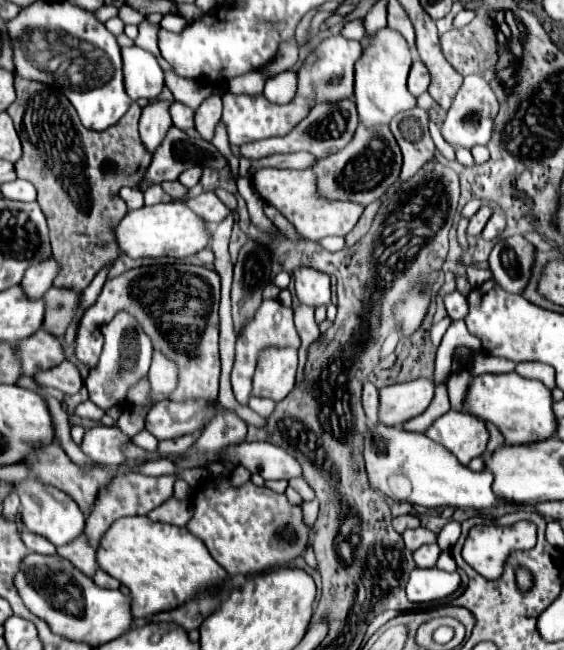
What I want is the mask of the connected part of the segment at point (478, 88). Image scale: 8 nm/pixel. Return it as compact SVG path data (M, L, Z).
M471 74L465 76L459 92L455 94L455 100L447 112L447 120L441 128L443 138L453 146L465 146L465 148L473 148L477 144L487 144L491 140L493 134L493 126L495 126L495 116L499 112L499 100L491 88L491 84L481 76L481 74Z

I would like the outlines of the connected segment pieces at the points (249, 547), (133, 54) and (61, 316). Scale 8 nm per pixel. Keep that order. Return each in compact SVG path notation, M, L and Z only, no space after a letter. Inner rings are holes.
M215 480L203 490L195 490L195 512L187 522L187 530L201 538L211 556L231 574L259 574L269 568L287 566L299 558L313 534L305 524L301 506L293 506L285 494L277 494L265 486L255 486L251 480L243 486L233 486L229 480Z
M137 46L121 48L121 54L127 94L133 100L137 98L157 100L161 90L165 88L165 74L157 56Z
M53 286L45 292L43 300L45 300L45 318L41 328L51 336L63 340L67 328L73 324L77 316L77 308L81 304L81 292Z

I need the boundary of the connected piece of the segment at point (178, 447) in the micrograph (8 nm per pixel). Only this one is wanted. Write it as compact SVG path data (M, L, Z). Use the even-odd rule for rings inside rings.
M199 432L193 436L181 436L181 438L171 438L171 440L161 440L157 450L159 454L183 454L195 440L197 440Z

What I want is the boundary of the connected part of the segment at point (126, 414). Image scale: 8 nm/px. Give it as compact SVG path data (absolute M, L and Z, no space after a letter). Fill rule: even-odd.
M131 408L131 410L123 410L123 414L119 416L117 420L117 426L129 434L129 436L135 436L137 432L143 430L145 426L145 416L147 416L147 410L145 408Z

